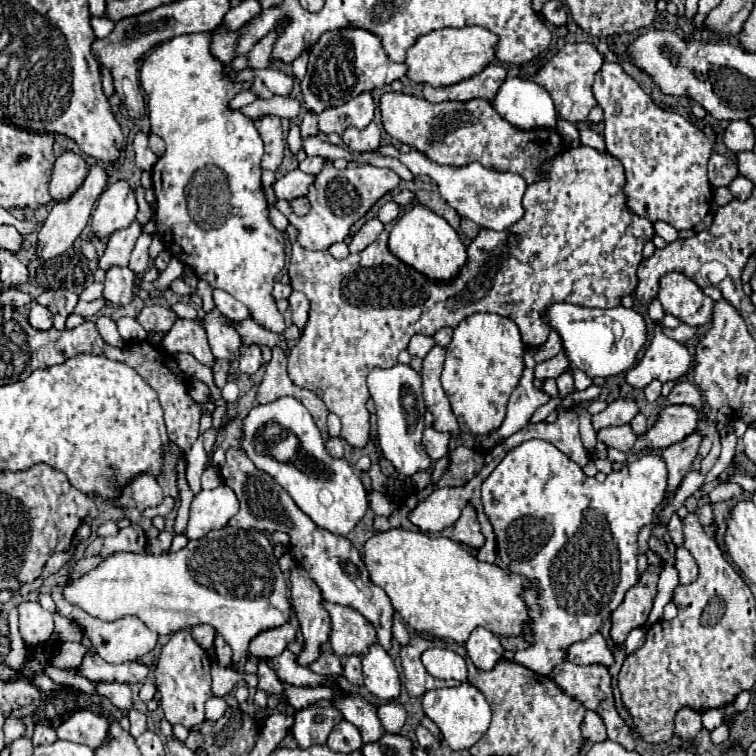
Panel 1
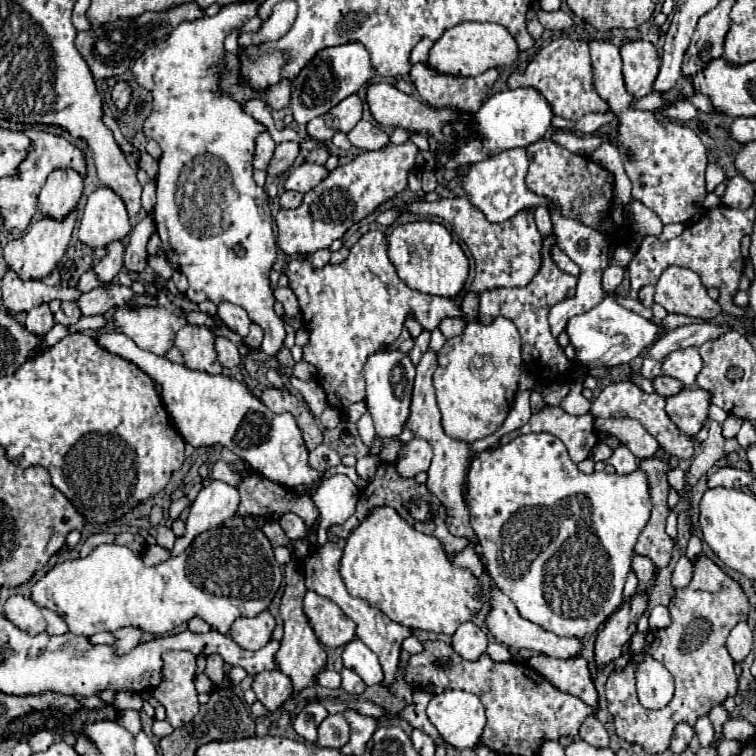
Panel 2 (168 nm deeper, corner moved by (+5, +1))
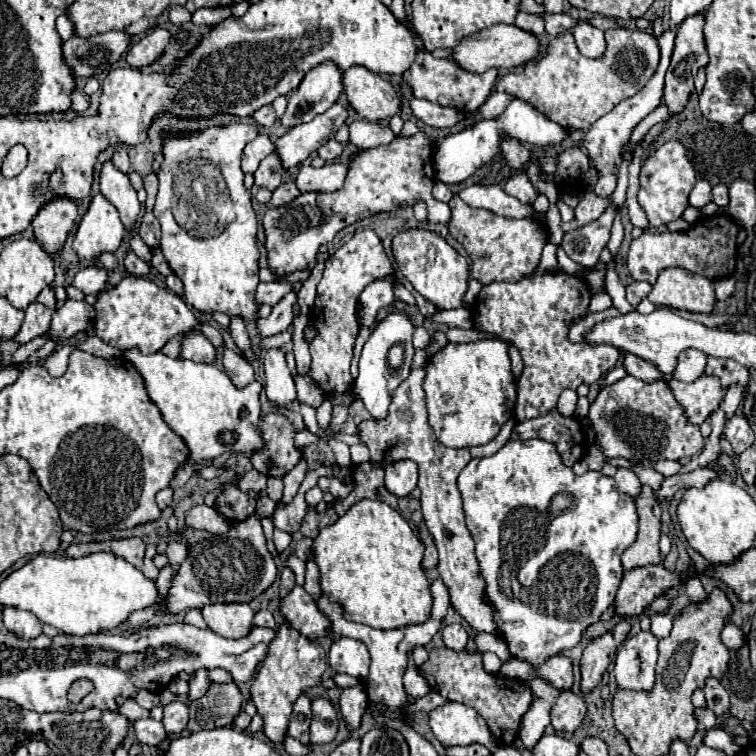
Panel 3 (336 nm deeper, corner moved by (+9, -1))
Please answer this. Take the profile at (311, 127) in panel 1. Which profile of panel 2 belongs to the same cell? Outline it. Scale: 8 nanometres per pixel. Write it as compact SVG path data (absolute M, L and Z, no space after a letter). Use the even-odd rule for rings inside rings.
M296 141L280 143L280 145L276 147L276 151L274 151L274 157L272 157L268 169L266 169L268 175L278 177L278 175L282 175L284 171L288 171L288 169L292 167L294 159L298 157L298 153L300 153L300 145L298 145Z

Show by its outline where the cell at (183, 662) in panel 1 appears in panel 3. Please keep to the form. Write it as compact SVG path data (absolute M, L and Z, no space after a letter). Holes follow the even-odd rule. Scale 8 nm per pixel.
M172 701L164 707L164 729L168 735L178 735L186 729L188 723L188 707L180 701Z

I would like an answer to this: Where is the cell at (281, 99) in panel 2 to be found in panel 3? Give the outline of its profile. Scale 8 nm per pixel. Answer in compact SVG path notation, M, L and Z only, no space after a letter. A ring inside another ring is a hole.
M264 105L262 109L258 109L254 115L252 115L254 123L258 127L270 127L276 123L276 113L274 113L274 107L272 105Z

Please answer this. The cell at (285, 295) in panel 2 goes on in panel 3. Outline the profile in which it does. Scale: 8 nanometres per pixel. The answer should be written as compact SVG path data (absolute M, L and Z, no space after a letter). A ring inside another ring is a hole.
M274 281L274 283L258 283L258 289L256 289L256 303L268 303L268 305L276 305L288 291L292 289L290 283L284 283L284 281Z

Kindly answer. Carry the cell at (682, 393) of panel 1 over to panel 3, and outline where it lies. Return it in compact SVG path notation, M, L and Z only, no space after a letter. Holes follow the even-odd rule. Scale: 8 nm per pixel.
M624 353L622 367L624 367L630 375L634 375L634 377L646 381L646 383L652 383L652 381L656 381L656 379L664 379L654 365L650 365L648 361L644 361L644 359L640 359L640 357L632 355L632 353Z

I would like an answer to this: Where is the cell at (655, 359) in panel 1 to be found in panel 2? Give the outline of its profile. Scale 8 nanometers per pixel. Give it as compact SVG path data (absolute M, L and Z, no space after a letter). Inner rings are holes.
M698 347L672 351L662 363L662 375L680 379L686 387L692 387L696 383L696 375L700 373L700 369L702 369L702 357L698 353Z

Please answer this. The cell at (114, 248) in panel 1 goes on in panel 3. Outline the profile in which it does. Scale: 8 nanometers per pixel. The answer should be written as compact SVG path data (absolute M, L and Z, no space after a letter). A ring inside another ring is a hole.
M86 267L74 277L72 285L78 287L84 295L96 295L106 287L106 277L108 277L106 269L102 269L102 267Z

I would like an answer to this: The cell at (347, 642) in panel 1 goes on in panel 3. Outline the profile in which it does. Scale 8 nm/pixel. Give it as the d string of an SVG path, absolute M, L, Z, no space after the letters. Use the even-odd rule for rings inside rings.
M298 585L280 599L280 613L304 637L318 639L328 635L330 621L318 611L312 597Z

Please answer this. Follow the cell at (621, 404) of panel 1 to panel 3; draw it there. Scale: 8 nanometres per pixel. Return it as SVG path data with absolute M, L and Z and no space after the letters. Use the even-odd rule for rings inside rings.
M632 375L604 387L590 405L588 419L596 433L596 443L606 457L624 457L636 463L656 463L662 459L684 459L702 451L700 427L690 423L684 407L674 399L666 381L646 383Z

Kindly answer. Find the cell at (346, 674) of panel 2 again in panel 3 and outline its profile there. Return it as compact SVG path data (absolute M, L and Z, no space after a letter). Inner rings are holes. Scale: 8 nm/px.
M362 685L348 687L348 689L342 691L342 697L340 697L340 715L344 717L346 727L350 731L360 727L360 719L362 719L366 707L368 707L368 699L366 699L366 693L364 693Z

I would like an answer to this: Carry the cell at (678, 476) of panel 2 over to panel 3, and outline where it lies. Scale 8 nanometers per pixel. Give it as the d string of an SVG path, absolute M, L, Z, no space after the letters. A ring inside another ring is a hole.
M658 461L652 465L656 471L660 471L664 477L670 477L670 475L676 475L680 471L680 463L678 461Z

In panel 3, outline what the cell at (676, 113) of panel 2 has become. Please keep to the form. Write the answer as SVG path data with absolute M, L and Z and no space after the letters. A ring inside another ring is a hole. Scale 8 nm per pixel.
M642 143L636 145L634 149L634 159L630 163L630 187L626 195L626 205L628 205L628 215L634 227L642 227L644 231L648 229L648 219L644 217L644 211L636 199L638 193L638 173L640 173L640 161L642 161Z

